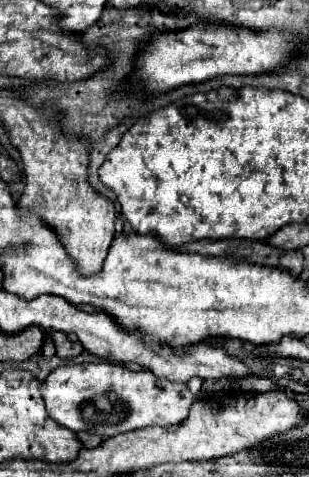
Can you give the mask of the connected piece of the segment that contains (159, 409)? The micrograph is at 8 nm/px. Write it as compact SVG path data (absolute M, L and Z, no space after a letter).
M119 363L61 365L49 373L39 391L51 419L73 433L87 431L105 439L151 425L179 425L195 401L185 383L173 383L149 371L129 371Z

